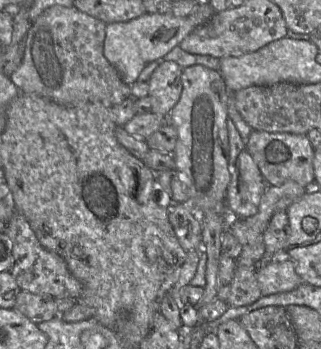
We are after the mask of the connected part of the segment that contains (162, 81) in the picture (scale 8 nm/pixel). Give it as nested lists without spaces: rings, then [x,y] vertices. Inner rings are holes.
[[[165,60],[152,72],[148,81],[152,113],[168,118],[182,92],[182,69],[178,63]]]

